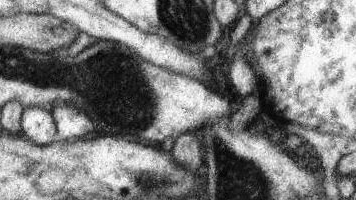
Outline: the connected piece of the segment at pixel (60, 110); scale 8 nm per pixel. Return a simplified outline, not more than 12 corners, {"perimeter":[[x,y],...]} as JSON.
{"perimeter":[[53,104],[61,140],[95,129],[91,116],[74,105]]}

